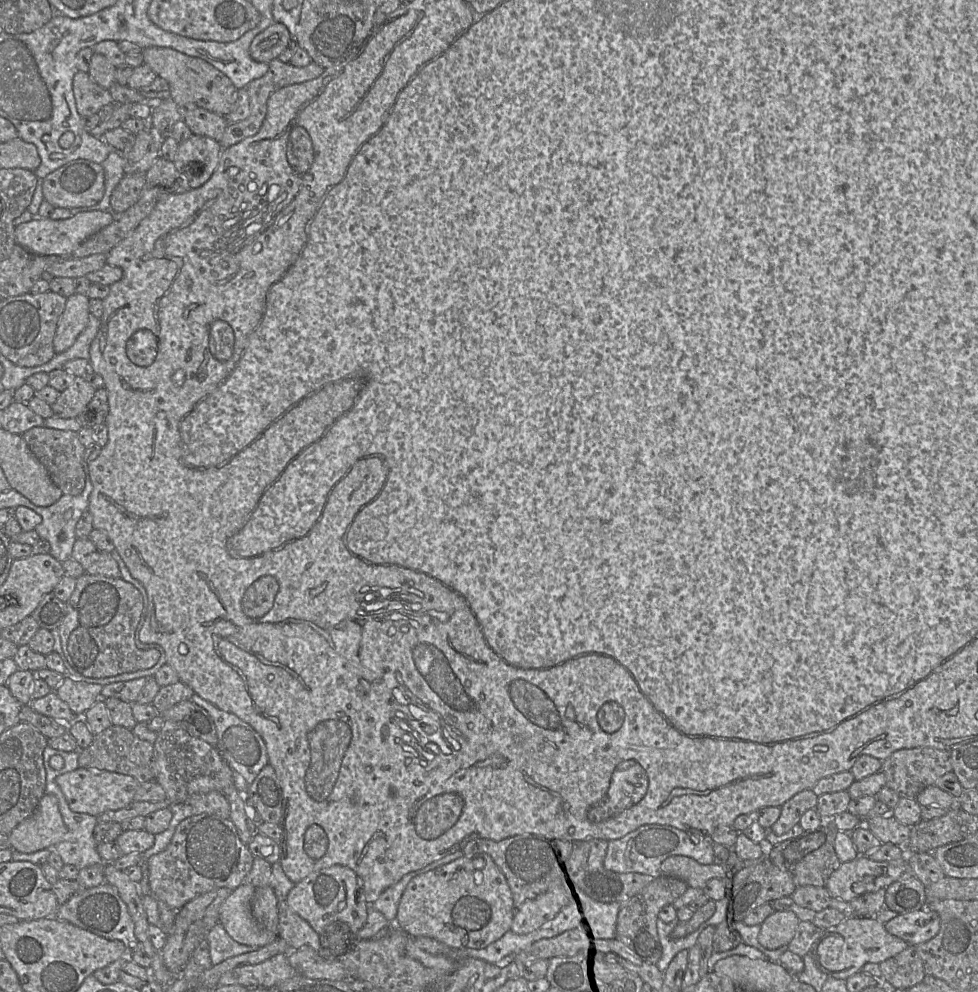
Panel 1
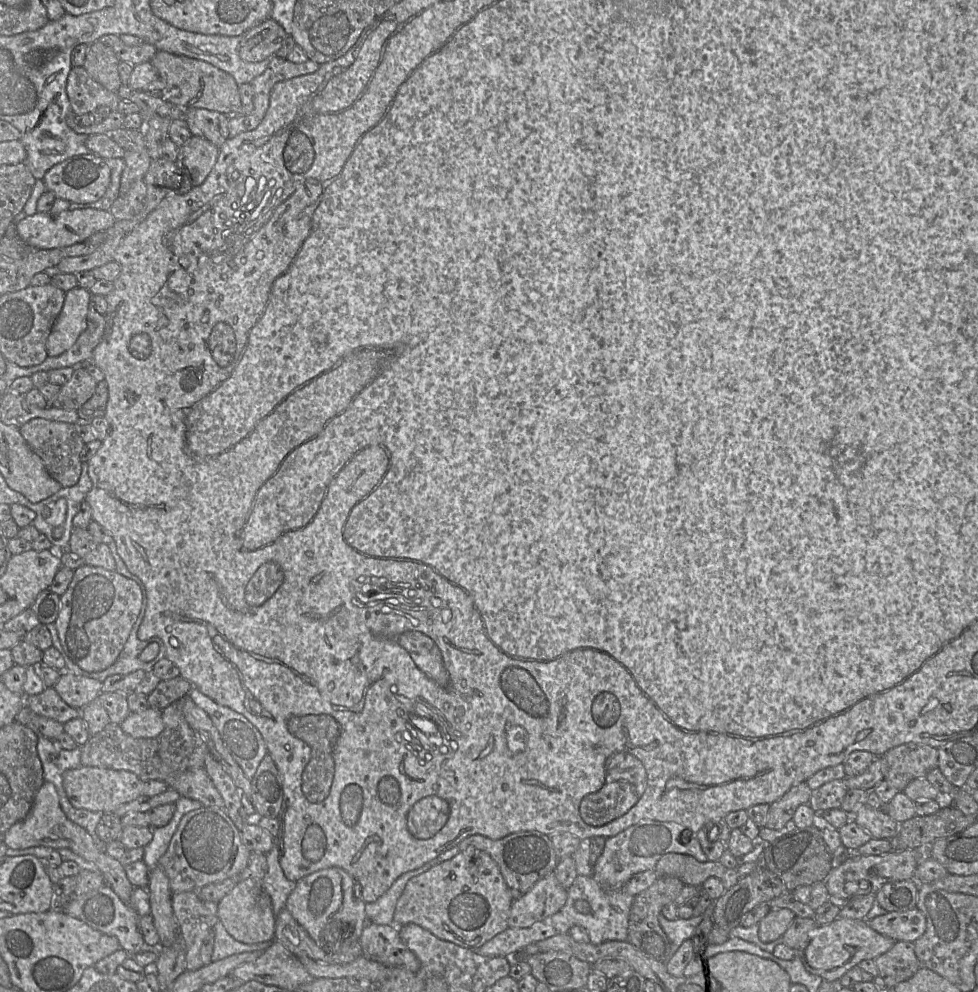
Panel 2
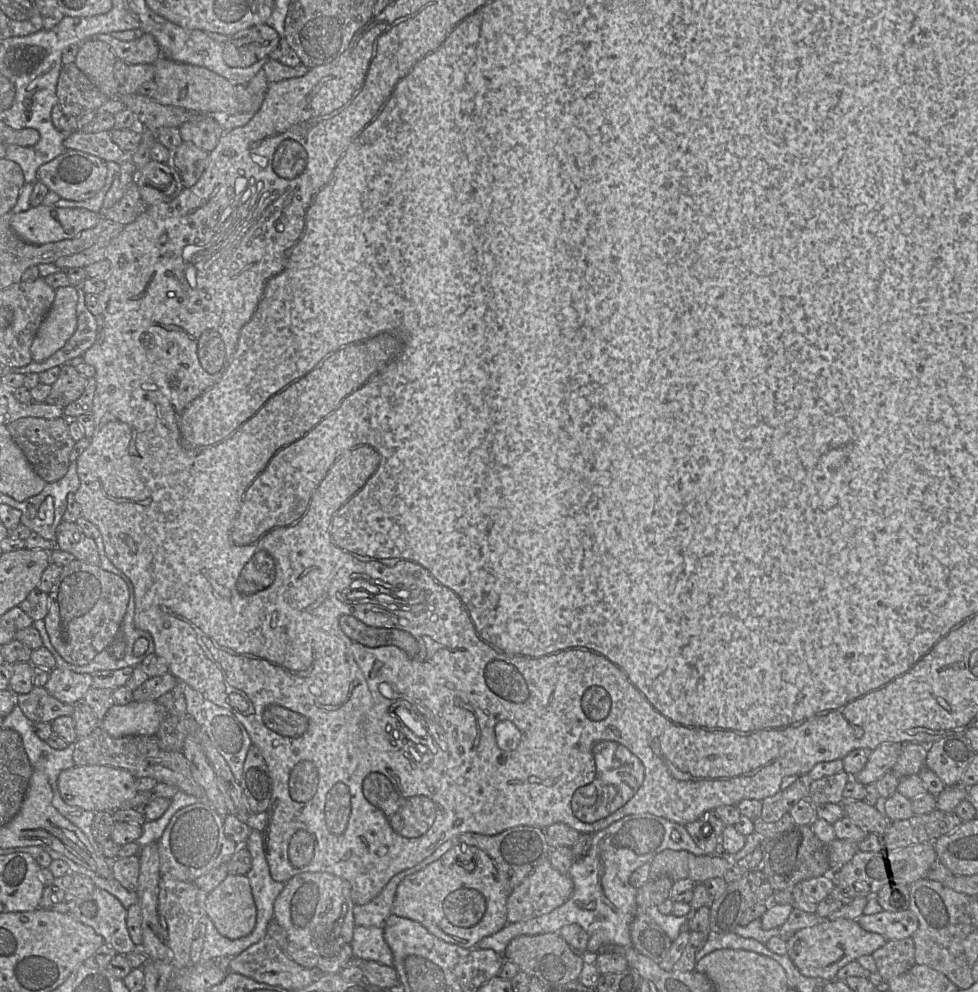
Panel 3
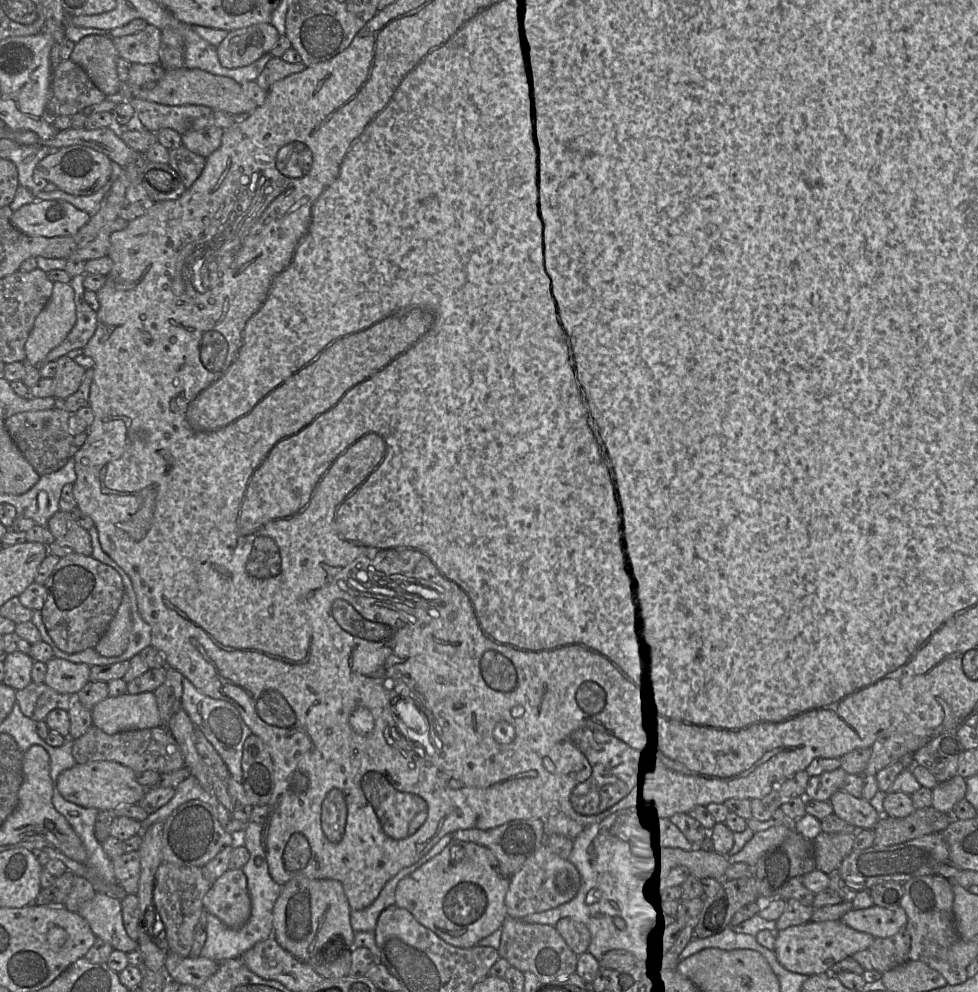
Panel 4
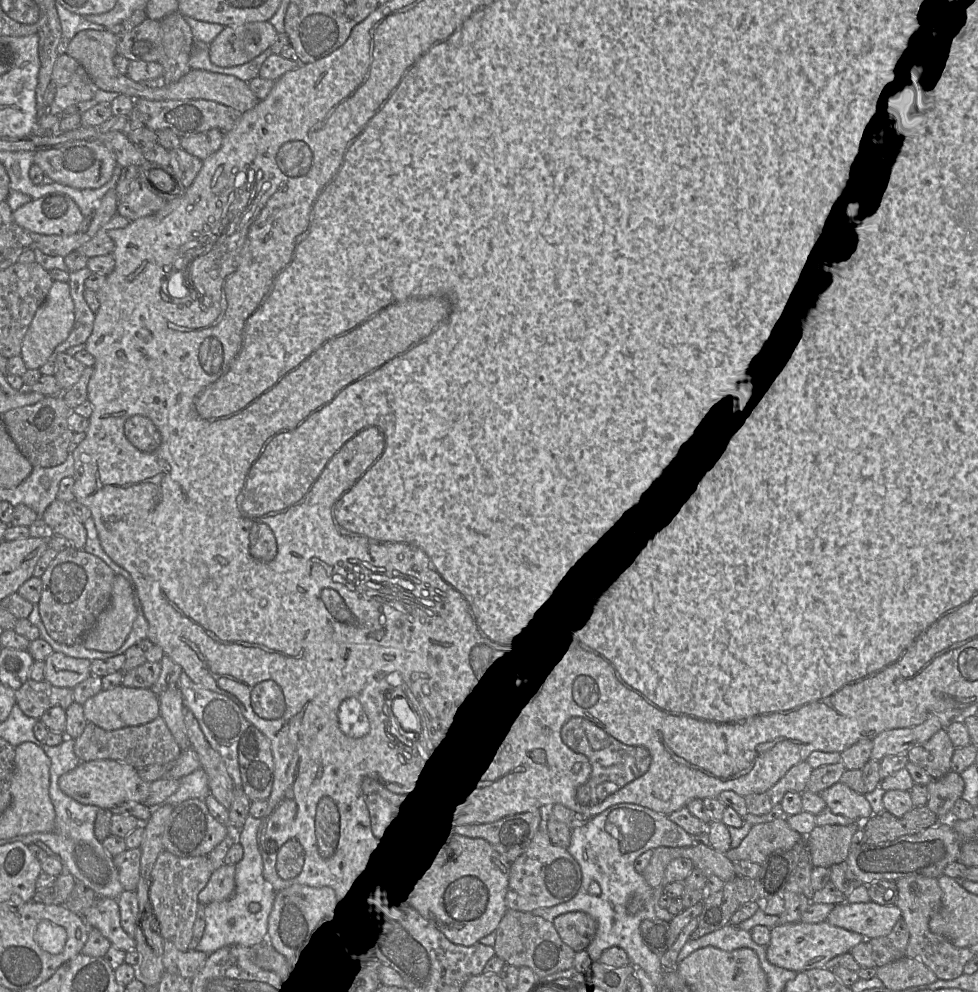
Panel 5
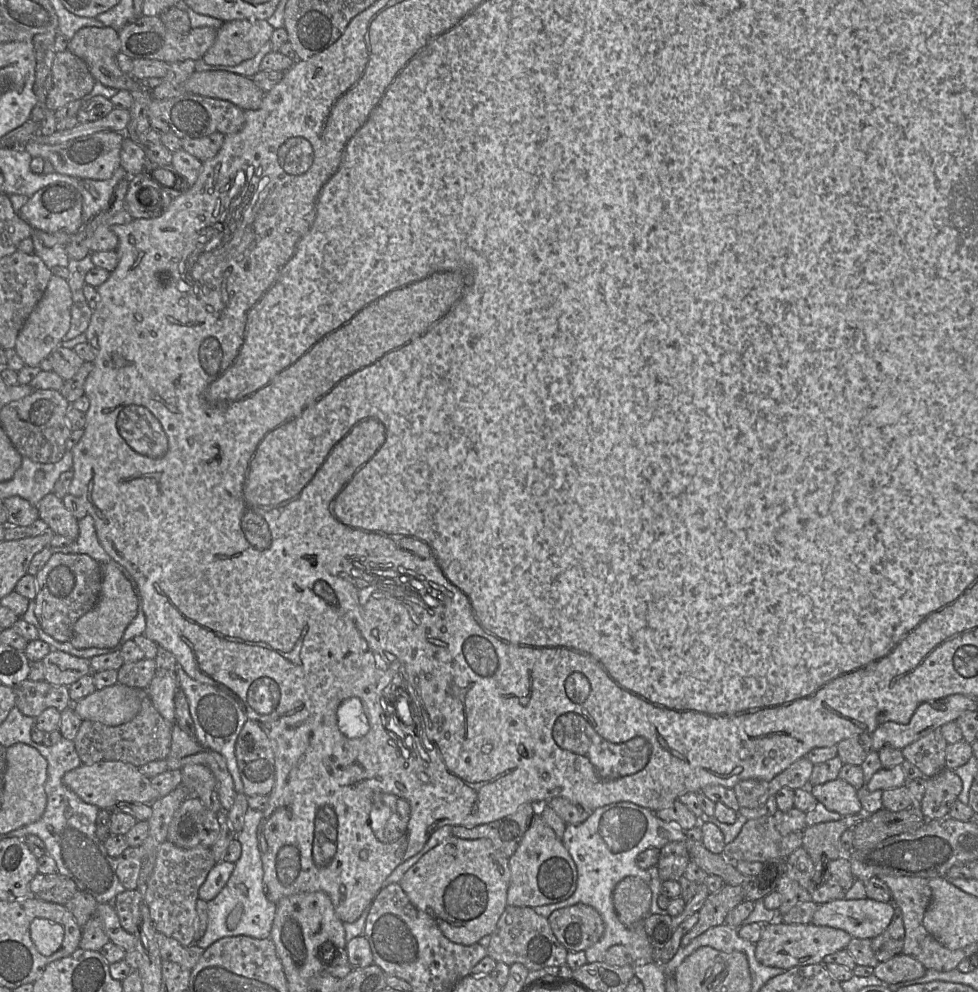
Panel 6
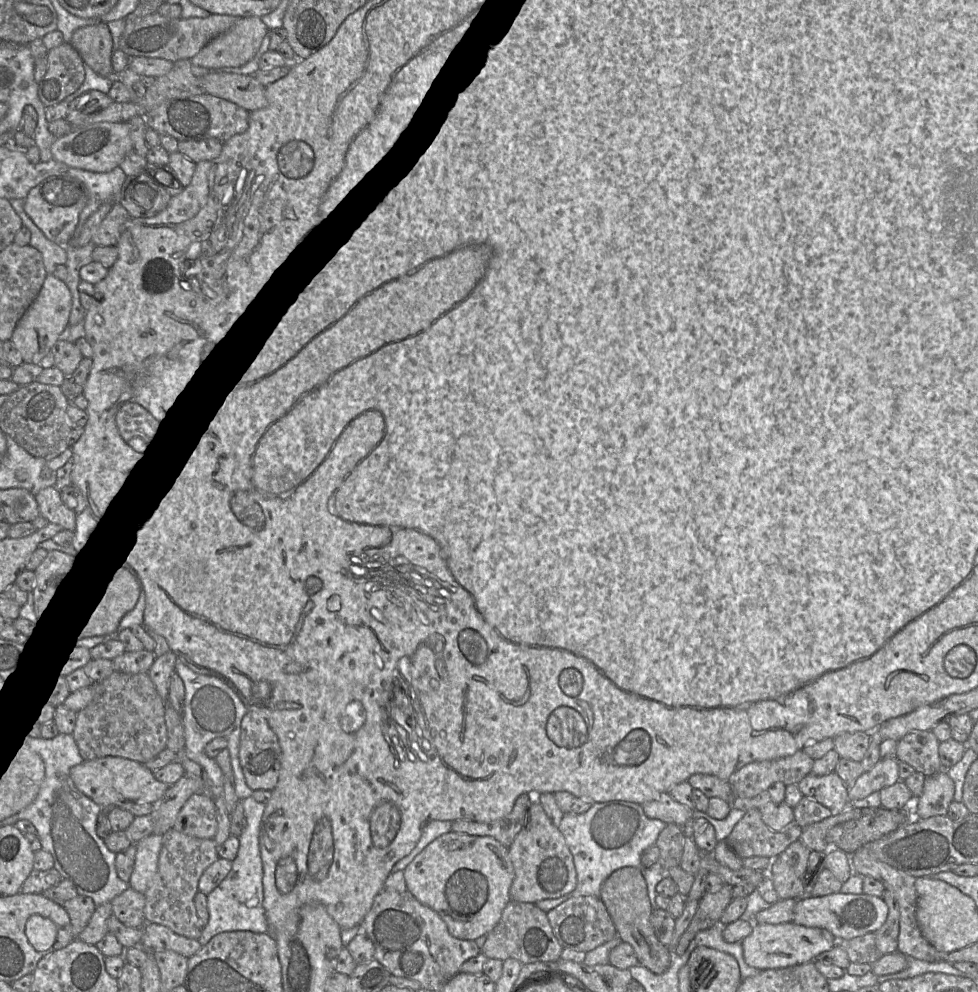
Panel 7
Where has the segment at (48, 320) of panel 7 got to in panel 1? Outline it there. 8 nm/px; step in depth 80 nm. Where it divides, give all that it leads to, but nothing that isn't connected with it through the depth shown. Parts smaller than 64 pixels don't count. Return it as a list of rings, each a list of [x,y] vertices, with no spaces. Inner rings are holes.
[[[74,293],[66,299],[65,309],[59,318],[53,338],[55,353],[70,348],[89,320],[89,301],[87,295]]]

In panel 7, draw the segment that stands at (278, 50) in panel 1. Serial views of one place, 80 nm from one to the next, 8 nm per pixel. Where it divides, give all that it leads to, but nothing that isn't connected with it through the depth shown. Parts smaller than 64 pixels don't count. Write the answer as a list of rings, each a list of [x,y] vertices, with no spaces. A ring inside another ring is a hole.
[[[261,17],[240,18],[229,30],[204,46],[191,58],[191,63],[205,68],[241,67],[254,58],[268,32]]]

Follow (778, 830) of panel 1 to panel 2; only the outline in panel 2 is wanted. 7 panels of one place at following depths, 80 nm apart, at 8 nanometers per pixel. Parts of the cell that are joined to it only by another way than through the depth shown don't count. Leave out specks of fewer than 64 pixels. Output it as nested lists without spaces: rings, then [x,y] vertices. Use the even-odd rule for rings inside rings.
[[[807,782],[793,786],[780,799],[770,804],[766,827],[781,829],[793,819],[795,811],[800,805],[809,804],[812,790]]]

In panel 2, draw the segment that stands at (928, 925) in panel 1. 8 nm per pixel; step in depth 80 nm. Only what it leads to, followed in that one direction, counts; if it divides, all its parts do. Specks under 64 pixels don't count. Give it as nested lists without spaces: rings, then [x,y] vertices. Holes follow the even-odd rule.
[[[917,908],[905,912],[887,912],[868,920],[876,932],[897,941],[915,942],[926,931],[926,918]]]

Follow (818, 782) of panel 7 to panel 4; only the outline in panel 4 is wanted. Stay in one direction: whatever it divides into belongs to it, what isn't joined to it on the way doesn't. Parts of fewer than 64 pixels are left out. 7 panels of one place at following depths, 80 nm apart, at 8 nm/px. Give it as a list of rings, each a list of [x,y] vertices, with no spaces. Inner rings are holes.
[[[842,789],[834,793],[829,802],[833,807],[833,814],[859,830],[873,830],[880,819],[879,814],[868,800],[863,797],[854,797]]]

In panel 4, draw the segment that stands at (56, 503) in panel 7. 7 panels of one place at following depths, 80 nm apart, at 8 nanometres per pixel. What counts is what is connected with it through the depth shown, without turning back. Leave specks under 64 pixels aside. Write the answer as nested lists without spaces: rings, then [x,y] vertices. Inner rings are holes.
[[[57,511],[49,519],[47,527],[54,535],[55,541],[61,545],[72,548],[78,554],[91,556],[93,550],[91,536],[70,512]]]

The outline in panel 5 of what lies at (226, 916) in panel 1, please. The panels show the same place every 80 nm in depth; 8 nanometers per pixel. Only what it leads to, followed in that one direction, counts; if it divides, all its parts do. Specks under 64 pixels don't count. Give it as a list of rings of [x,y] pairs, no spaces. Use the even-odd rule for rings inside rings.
[[[223,864],[211,873],[208,883],[198,895],[199,903],[207,905],[227,900],[235,891],[235,865]]]

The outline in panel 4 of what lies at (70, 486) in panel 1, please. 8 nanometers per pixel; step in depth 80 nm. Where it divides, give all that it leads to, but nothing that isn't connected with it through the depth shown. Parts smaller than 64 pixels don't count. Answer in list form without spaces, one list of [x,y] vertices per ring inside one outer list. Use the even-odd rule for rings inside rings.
[[[58,405],[48,410],[17,413],[4,421],[12,440],[40,476],[56,472],[68,462],[74,439],[69,431],[70,415],[70,412]]]

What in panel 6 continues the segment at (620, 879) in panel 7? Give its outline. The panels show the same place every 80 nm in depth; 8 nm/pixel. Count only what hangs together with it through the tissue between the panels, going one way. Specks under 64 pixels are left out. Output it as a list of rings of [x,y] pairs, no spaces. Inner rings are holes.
[[[639,877],[622,879],[616,885],[612,898],[619,920],[628,927],[644,922],[651,914],[652,891],[649,884]]]

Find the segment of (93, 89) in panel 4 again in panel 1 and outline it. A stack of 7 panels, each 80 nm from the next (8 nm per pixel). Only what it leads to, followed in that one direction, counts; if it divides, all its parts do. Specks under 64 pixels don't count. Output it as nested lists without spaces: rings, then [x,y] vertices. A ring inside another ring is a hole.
[[[76,72],[73,77],[73,94],[77,111],[82,117],[97,114],[105,105],[114,103],[109,90],[98,85],[88,72]]]

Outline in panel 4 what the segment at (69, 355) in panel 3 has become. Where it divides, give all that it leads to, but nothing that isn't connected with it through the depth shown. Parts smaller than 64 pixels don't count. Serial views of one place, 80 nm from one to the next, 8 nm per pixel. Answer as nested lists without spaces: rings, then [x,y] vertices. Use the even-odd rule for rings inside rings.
[[[82,273],[71,278],[70,285],[74,290],[76,308],[76,323],[67,337],[35,367],[41,369],[49,362],[57,361],[74,349],[84,349],[94,335],[97,326],[97,313],[92,310],[84,299],[85,287],[83,285],[87,273]]]

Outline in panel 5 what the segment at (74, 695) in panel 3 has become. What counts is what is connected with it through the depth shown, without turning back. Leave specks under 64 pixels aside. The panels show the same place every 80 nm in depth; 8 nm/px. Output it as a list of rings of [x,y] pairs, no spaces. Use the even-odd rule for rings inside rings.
[[[54,651],[45,660],[44,680],[56,687],[73,689],[91,676],[90,665],[88,659],[74,658]]]

